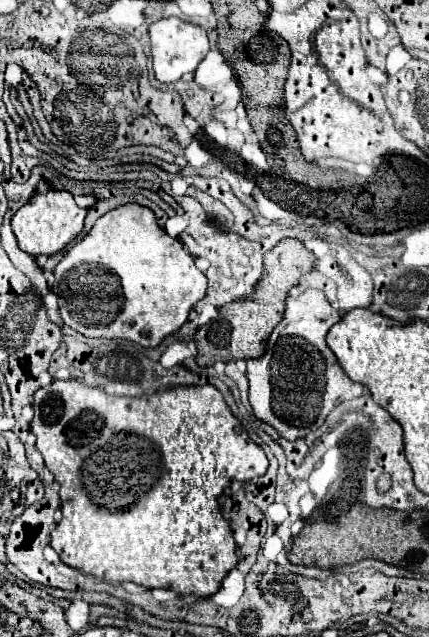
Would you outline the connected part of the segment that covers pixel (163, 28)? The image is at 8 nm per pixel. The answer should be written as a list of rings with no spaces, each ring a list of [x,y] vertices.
[[[166,17],[150,25],[150,47],[152,47],[152,67],[154,75],[162,83],[176,83],[182,75],[194,73],[198,63],[208,53],[208,35],[202,27],[186,23],[178,17]]]

